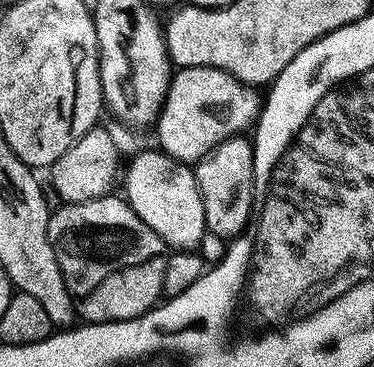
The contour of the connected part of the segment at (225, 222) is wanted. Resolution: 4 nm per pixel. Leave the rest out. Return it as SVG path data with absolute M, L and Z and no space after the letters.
M236 136L220 142L213 153L196 163L195 173L199 192L203 200L203 216L208 233L226 240L232 240L239 234L246 233L253 213L253 143L248 137Z

